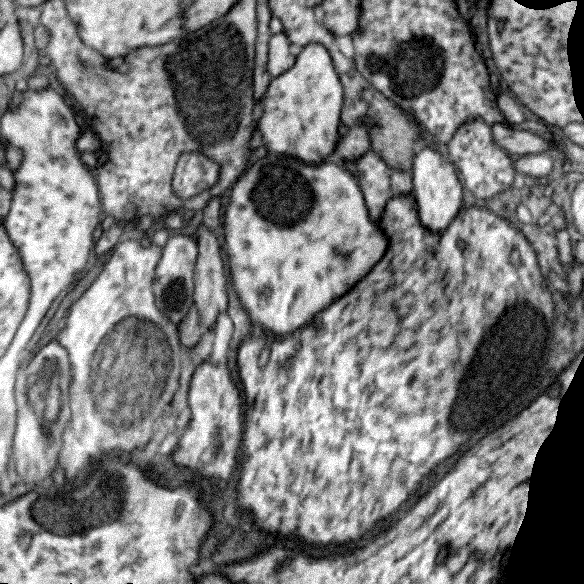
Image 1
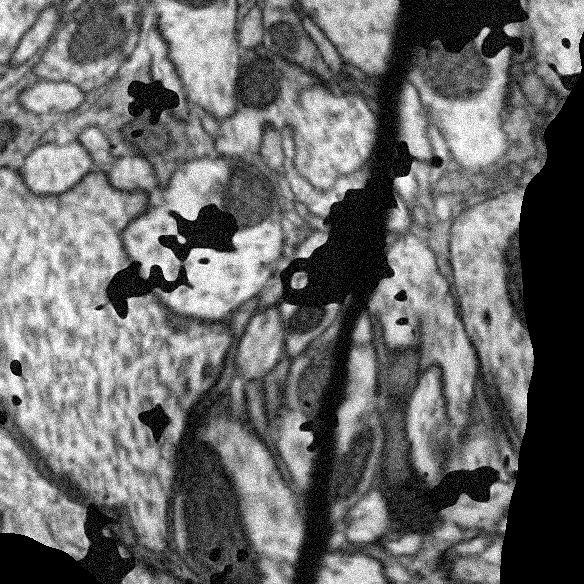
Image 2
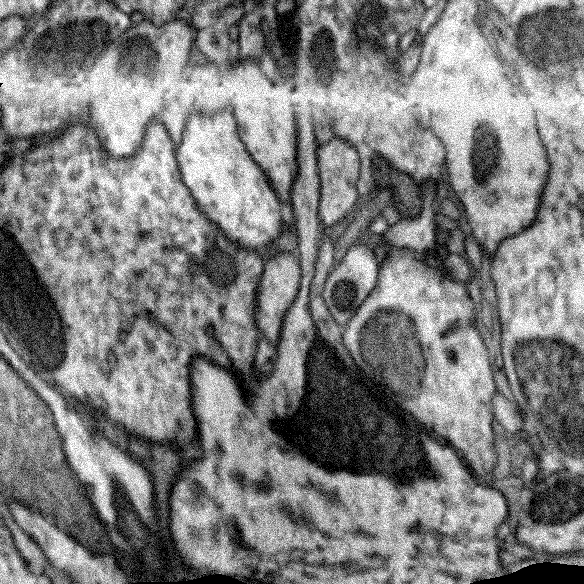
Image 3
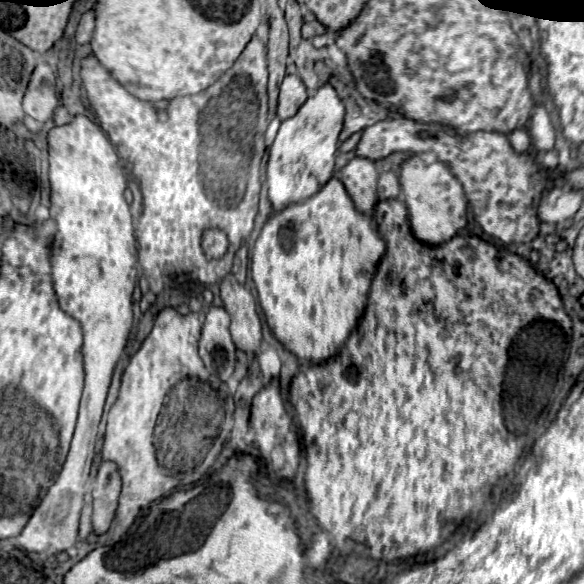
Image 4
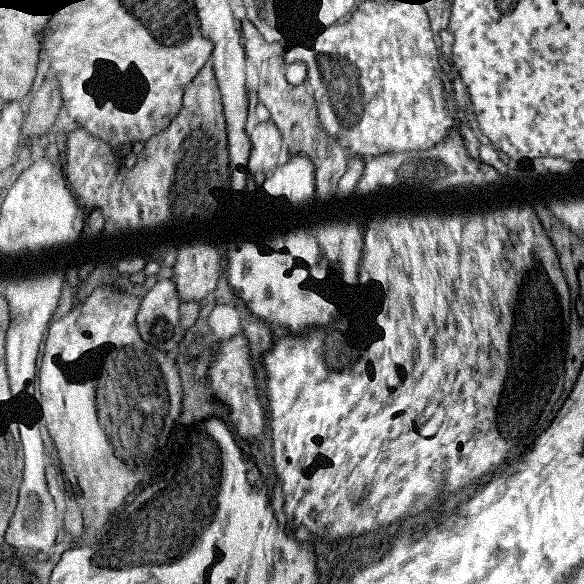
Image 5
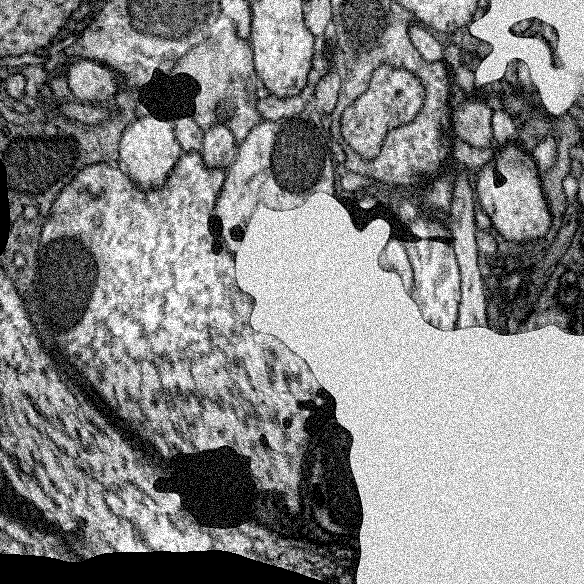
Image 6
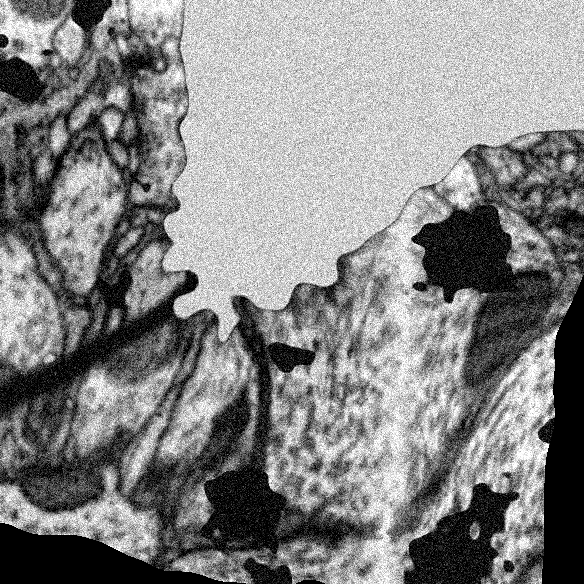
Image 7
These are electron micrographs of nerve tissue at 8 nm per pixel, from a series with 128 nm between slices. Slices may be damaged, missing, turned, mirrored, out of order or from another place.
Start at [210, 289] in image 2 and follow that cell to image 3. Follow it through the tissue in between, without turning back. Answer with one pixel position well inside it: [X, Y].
[230, 187]

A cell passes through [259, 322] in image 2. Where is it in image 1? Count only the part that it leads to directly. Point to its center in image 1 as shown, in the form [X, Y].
[210, 291]

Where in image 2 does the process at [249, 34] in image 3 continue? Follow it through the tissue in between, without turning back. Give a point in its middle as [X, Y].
[251, 33]

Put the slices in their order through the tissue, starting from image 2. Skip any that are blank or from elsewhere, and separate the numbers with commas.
2, 6, 7, 1, 4, 5, 3

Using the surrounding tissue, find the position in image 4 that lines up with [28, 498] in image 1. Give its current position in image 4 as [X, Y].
[99, 558]

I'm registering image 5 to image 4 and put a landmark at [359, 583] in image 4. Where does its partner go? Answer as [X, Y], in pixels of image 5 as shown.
[309, 573]

